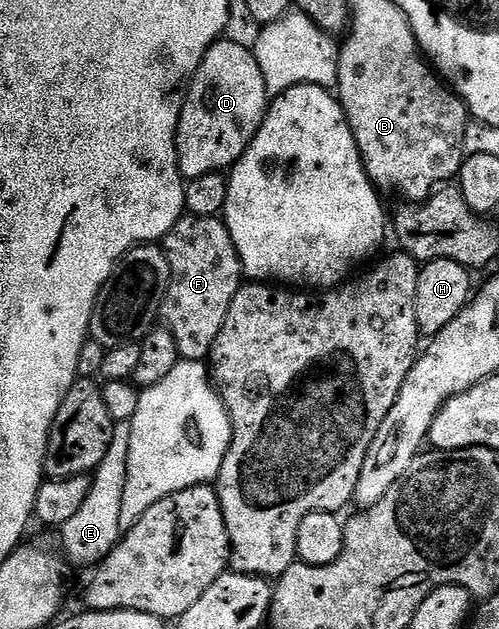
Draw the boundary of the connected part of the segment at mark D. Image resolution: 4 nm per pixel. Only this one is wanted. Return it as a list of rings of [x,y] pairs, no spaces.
[[[225,38],[204,54],[178,123],[178,168],[187,181],[234,167],[266,117],[268,93],[253,51]]]

